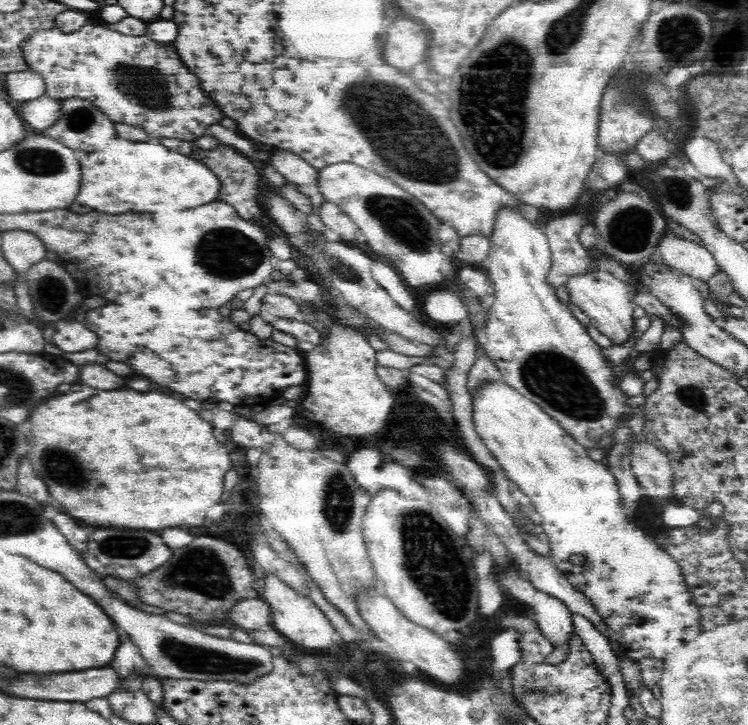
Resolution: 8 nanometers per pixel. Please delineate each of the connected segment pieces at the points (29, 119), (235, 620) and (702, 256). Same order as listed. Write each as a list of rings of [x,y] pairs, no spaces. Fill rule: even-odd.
[[[45,94],[34,100],[20,102],[19,110],[29,128],[32,126],[32,128],[44,130],[44,128],[52,126],[58,120],[60,102]]]
[[[257,594],[238,600],[229,610],[228,620],[236,629],[263,630],[273,622],[269,605]]]
[[[670,229],[660,236],[656,258],[675,272],[689,276],[697,285],[710,280],[719,268],[714,255],[706,247],[676,237]]]

